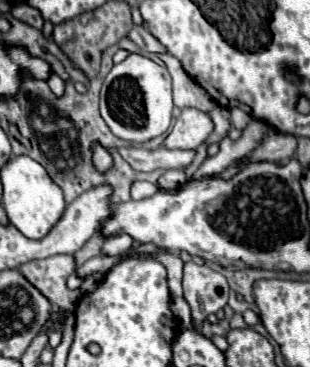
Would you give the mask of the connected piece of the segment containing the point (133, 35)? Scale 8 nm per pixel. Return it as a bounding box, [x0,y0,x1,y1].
[128,26,166,54]

